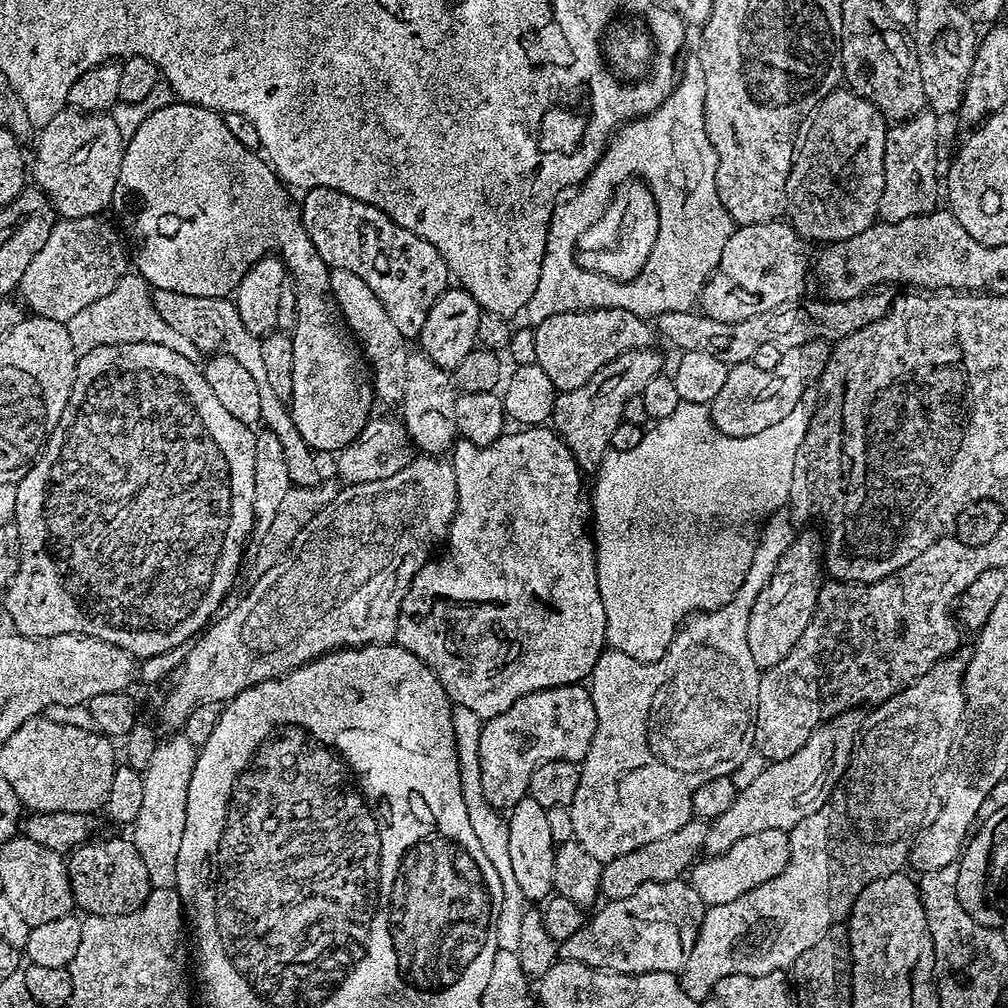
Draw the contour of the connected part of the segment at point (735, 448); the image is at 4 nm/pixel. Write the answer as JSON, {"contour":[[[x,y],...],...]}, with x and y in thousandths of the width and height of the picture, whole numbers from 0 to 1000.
{"contour":[[[802,384],[792,395],[792,403],[771,419],[768,423],[756,427],[756,431],[744,431],[740,435],[728,435],[713,429],[706,421],[706,413],[701,401],[680,401],[676,399],[673,407],[665,411],[665,415],[650,418],[640,428],[637,438],[629,442],[629,446],[609,448],[604,446],[594,466],[589,469],[591,485],[585,488],[585,524],[589,529],[591,542],[591,569],[593,571],[593,589],[597,591],[597,605],[601,605],[601,639],[606,646],[616,647],[632,655],[634,659],[648,659],[665,641],[665,637],[675,626],[676,619],[688,609],[707,607],[712,601],[724,597],[730,586],[736,581],[740,569],[746,561],[748,546],[752,535],[752,522],[767,508],[782,500],[784,490],[784,474],[788,470],[788,454],[792,450],[792,442],[796,442],[796,435],[800,435],[800,427],[810,409],[812,389],[809,384]]]}

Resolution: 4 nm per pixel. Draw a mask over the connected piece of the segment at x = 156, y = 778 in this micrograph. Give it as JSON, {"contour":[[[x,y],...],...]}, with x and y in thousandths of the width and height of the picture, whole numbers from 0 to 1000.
{"contour":[[[171,728],[167,735],[156,737],[153,748],[149,752],[149,756],[142,762],[141,769],[141,801],[137,803],[137,812],[129,818],[129,832],[131,837],[137,843],[137,847],[141,847],[141,856],[145,859],[145,867],[149,867],[149,875],[152,881],[174,881],[175,880],[175,860],[177,859],[177,839],[181,839],[181,823],[185,819],[185,784],[188,784],[188,768],[194,759],[194,748],[196,742],[188,736],[188,732],[185,732],[182,728]]]}

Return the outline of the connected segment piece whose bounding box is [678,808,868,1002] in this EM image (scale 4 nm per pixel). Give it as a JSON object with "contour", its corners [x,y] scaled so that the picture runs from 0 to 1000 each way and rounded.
{"contour":[[[813,802],[782,825],[782,858],[776,867],[764,871],[764,875],[756,875],[756,879],[748,879],[748,883],[726,895],[707,897],[699,904],[688,942],[685,942],[681,958],[673,965],[677,982],[681,982],[686,992],[697,994],[709,985],[712,974],[720,970],[714,960],[718,960],[718,952],[722,952],[722,940],[726,940],[726,933],[730,933],[742,917],[750,917],[750,913],[758,913],[758,909],[770,909],[778,944],[786,948],[786,944],[796,946],[794,940],[808,938],[824,917],[834,916],[844,905],[849,889],[855,887],[861,876],[853,873],[851,867],[817,867],[817,841],[808,839],[810,819],[815,813],[817,805]]]}

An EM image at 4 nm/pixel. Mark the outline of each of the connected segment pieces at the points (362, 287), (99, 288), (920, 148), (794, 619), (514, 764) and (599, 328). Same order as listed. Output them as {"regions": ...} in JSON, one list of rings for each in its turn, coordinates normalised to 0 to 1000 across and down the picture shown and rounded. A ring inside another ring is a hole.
{"regions":[[[[331,266],[327,269],[327,288],[345,328],[349,330],[359,346],[359,352],[367,366],[369,388],[372,396],[381,401],[396,402],[401,396],[403,387],[403,359],[407,352],[406,338],[391,323],[391,318],[383,313],[379,300],[371,293],[371,288],[355,276],[355,272],[347,272],[347,268]]],[[[99,214],[57,217],[50,228],[50,236],[46,236],[46,244],[42,244],[38,252],[34,252],[30,264],[26,264],[26,272],[22,272],[18,294],[21,294],[19,297],[23,305],[33,313],[50,315],[57,317],[59,321],[66,321],[69,315],[73,315],[73,312],[78,312],[84,304],[89,304],[89,300],[97,300],[97,296],[105,296],[105,292],[109,292],[109,288],[113,288],[119,277],[129,270],[129,254],[128,251],[127,254],[123,251],[124,239],[120,231],[112,226]]],[[[924,109],[912,111],[902,119],[886,122],[879,133],[877,188],[872,217],[877,220],[900,214],[918,214],[929,202],[929,142],[933,139],[931,115]]],[[[798,528],[795,532],[793,529],[776,550],[764,577],[754,586],[744,605],[740,621],[740,641],[744,641],[744,653],[748,653],[751,664],[766,663],[772,657],[776,657],[776,653],[780,653],[780,649],[784,649],[784,645],[790,640],[792,633],[796,633],[812,597],[812,589],[815,582],[813,567],[815,571],[814,533],[813,536],[806,528]]],[[[578,678],[527,687],[514,692],[506,704],[479,715],[474,752],[482,796],[493,804],[513,798],[524,785],[526,768],[538,754],[561,754],[574,759],[581,752],[581,744],[585,744],[590,723],[587,688]]],[[[584,304],[574,310],[550,312],[550,315],[542,315],[542,319],[531,322],[534,343],[531,360],[542,367],[542,375],[546,375],[548,382],[556,389],[577,383],[577,379],[597,367],[597,363],[625,347],[648,344],[648,326],[644,322],[643,326],[636,314],[610,304],[602,305]]]]}

